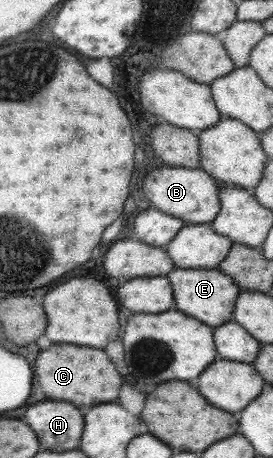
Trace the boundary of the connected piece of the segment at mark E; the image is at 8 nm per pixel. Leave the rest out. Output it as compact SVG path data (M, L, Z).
M174 268L166 277L172 286L175 309L183 312L184 315L193 316L195 320L212 328L231 321L237 294L241 291L231 277L217 268Z

